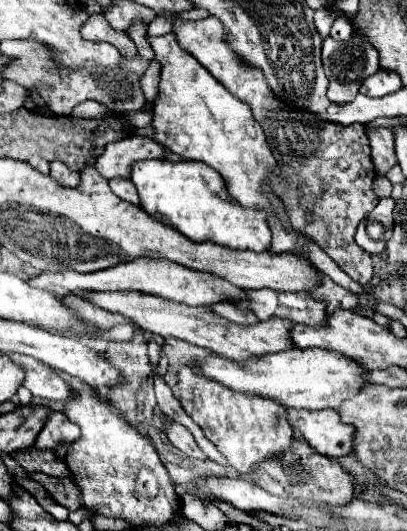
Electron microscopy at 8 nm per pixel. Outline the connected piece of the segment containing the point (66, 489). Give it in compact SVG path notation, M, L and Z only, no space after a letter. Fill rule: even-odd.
M34 473L30 477L38 483L42 483L44 489L54 497L54 501L64 505L68 511L76 511L80 507L80 503L78 503L80 493L76 493L76 485L70 477L50 477L44 473Z

